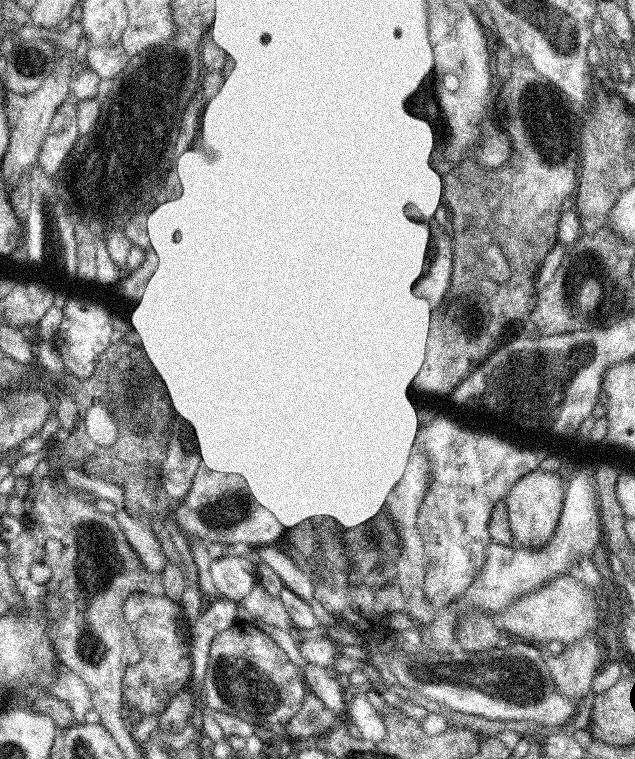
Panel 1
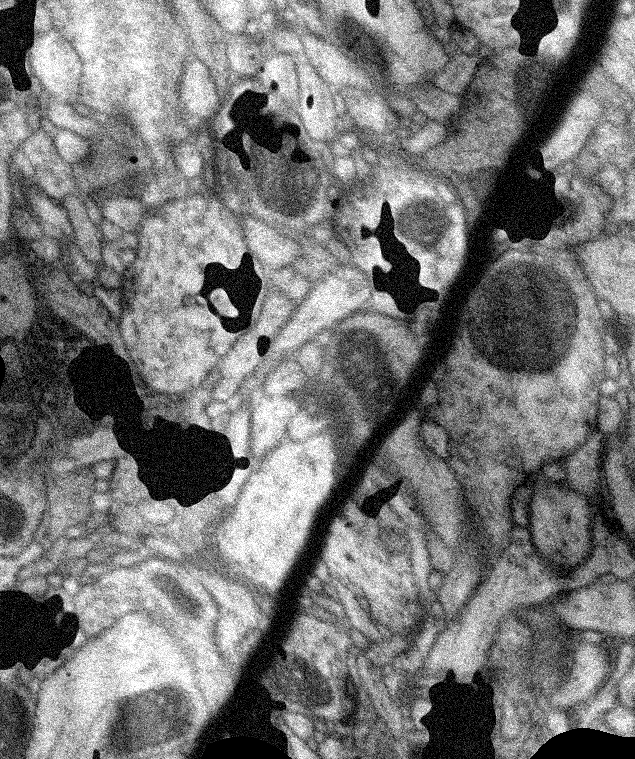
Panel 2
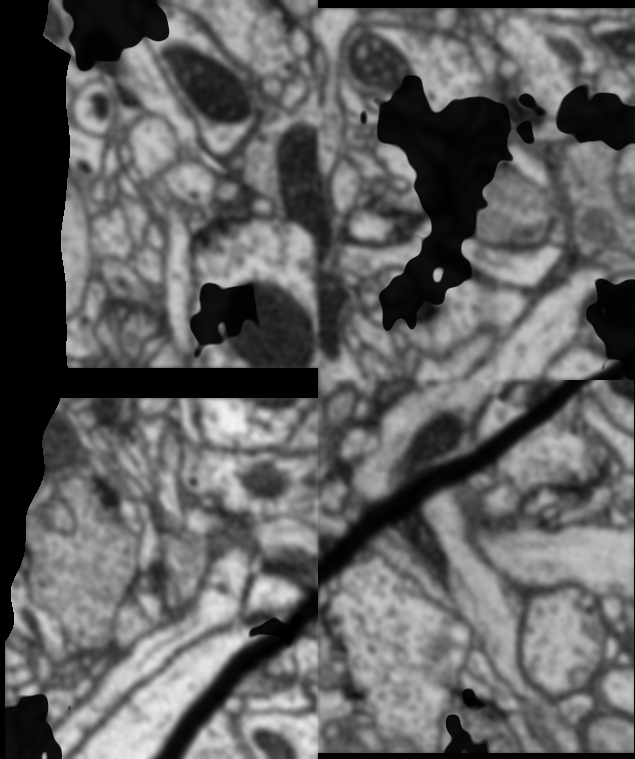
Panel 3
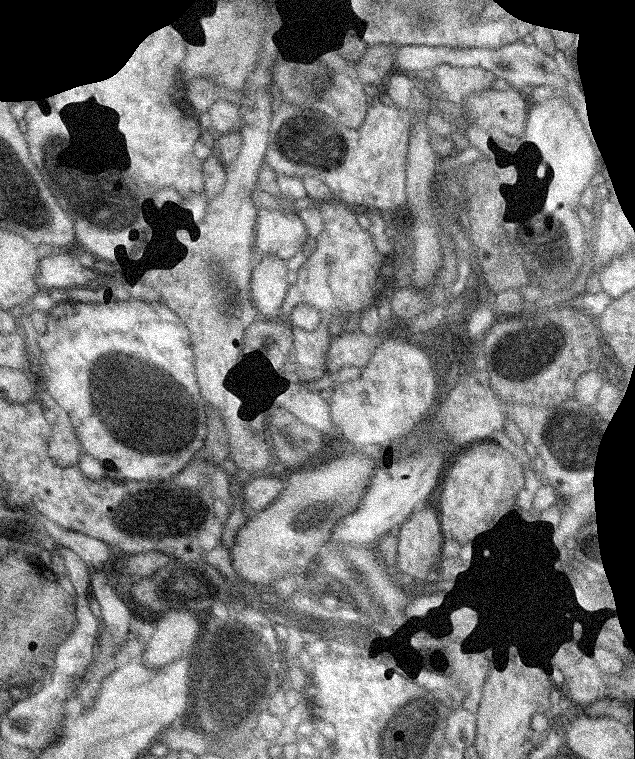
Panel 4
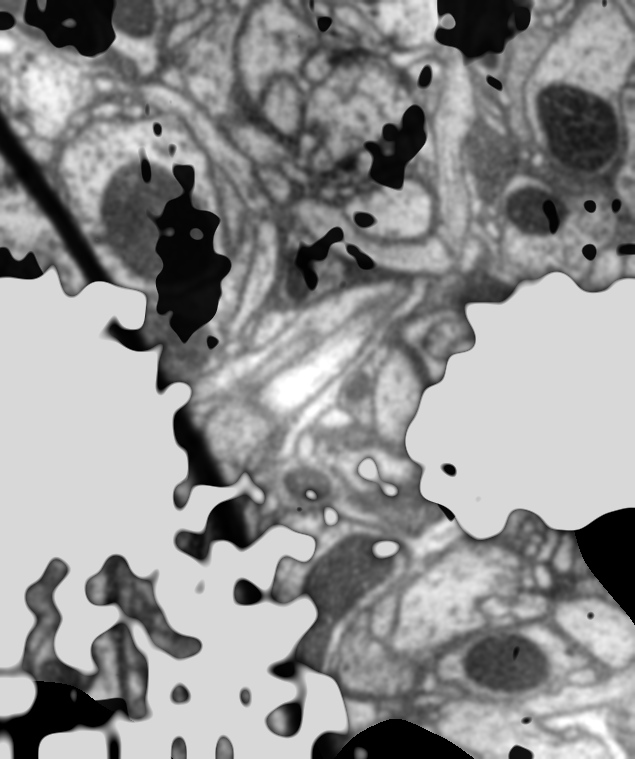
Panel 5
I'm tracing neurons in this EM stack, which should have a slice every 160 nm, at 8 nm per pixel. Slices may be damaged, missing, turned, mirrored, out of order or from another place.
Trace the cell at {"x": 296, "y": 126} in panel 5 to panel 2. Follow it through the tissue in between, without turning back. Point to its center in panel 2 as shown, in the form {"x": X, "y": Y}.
{"x": 318, "y": 111}

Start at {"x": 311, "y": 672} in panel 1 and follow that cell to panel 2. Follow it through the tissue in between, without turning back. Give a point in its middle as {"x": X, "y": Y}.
{"x": 370, "y": 677}

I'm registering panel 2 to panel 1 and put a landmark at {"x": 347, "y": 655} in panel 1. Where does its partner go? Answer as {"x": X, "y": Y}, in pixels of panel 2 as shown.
{"x": 380, "y": 638}

